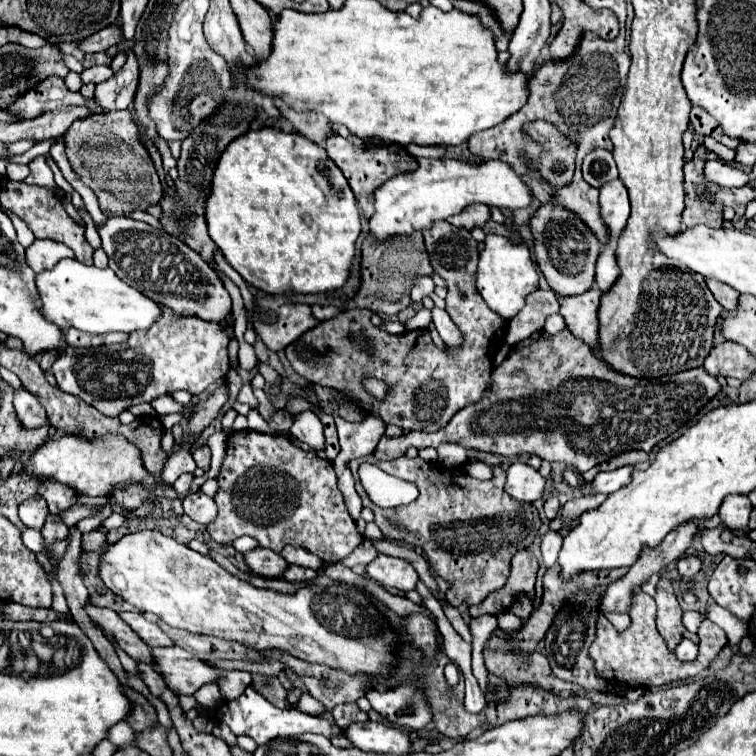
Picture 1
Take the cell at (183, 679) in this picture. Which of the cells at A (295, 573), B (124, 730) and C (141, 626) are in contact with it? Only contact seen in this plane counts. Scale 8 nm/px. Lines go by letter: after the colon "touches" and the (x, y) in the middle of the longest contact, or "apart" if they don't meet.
A: apart
B: apart
C: touches (163, 646)

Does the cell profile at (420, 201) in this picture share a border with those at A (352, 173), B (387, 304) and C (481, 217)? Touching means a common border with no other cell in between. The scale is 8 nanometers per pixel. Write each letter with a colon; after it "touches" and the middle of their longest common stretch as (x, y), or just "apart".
A: touches (385, 182)
B: touches (393, 235)
C: touches (465, 206)

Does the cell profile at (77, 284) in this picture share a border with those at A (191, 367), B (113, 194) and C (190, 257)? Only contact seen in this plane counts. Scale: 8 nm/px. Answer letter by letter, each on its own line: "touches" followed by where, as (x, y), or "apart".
A: touches (152, 325)
B: apart
C: touches (134, 286)

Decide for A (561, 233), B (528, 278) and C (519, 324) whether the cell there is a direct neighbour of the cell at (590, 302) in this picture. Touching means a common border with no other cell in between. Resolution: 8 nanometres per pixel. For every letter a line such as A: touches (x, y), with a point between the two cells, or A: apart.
A: touches (577, 294)
B: apart
C: touches (558, 302)

